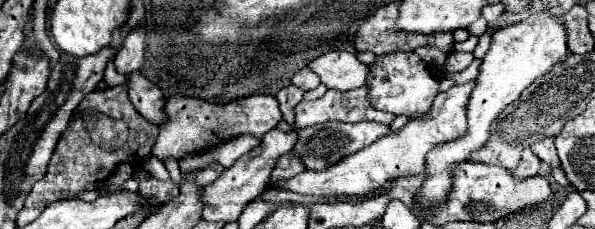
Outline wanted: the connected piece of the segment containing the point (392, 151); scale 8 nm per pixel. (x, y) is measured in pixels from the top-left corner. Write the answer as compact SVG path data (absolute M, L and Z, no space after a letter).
M474 82L452 86L448 92L440 92L434 98L434 104L428 110L428 114L408 120L408 124L400 132L390 132L378 138L368 148L358 150L356 154L340 160L340 164L334 164L332 168L326 168L322 172L304 170L300 176L294 176L292 180L284 180L284 184L276 184L276 186L294 190L298 194L312 194L312 196L336 196L336 194L362 196L380 188L390 178L422 174L426 154L436 144L442 144L444 140L454 140L456 136L464 134L464 128L466 128L464 104L468 102L468 92L472 92L472 84Z

